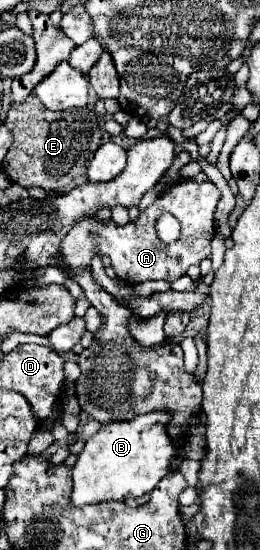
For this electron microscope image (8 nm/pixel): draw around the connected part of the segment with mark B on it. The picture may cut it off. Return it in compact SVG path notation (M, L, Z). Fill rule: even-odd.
M153 411L137 415L131 421L115 421L103 425L83 447L73 467L73 493L75 507L99 501L125 501L151 493L157 483L179 469L181 457L167 433L171 415L167 411Z

